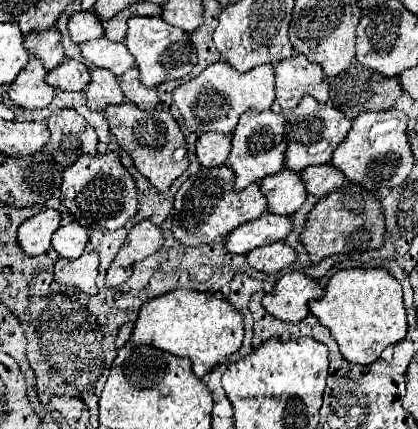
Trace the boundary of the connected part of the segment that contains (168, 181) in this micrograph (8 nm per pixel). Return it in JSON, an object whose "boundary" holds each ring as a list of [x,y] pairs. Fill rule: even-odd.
{"boundary":[[[125,102],[119,106],[107,106],[103,116],[109,122],[109,130],[117,138],[117,144],[121,146],[121,150],[129,154],[129,158],[133,160],[133,166],[157,190],[161,192],[167,190],[187,170],[189,158],[187,158],[187,148],[185,148],[185,136],[169,112],[165,110],[143,112],[135,108],[135,104]]]}

